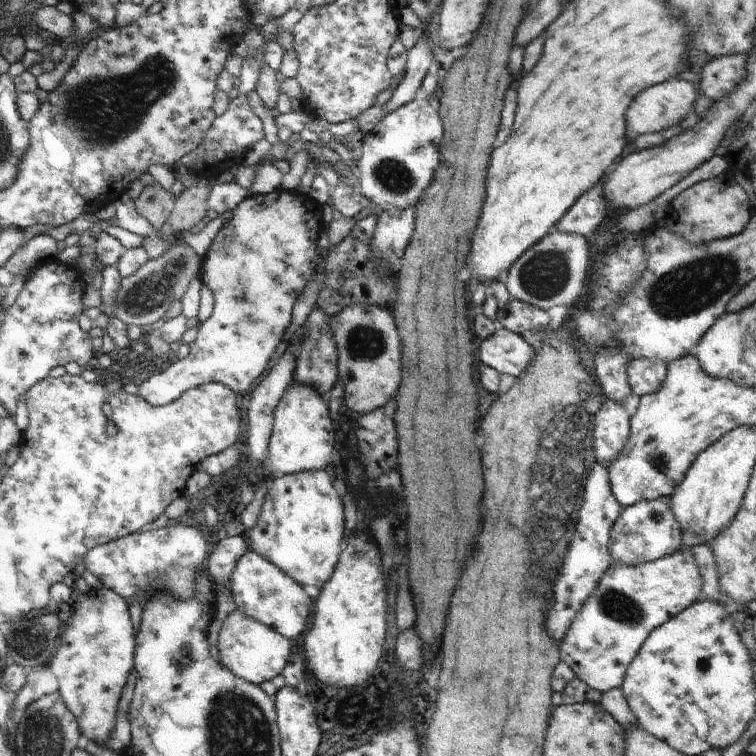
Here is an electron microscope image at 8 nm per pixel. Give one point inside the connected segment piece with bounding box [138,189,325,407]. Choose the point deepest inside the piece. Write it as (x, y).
(261, 260)

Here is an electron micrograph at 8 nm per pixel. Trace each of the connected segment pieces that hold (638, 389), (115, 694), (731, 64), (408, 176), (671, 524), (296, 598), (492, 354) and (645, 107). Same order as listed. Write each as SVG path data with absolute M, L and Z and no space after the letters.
M643 357L629 361L626 375L631 392L639 397L658 392L666 378L666 366L666 362Z
M108 588L92 589L78 606L75 614L65 613L64 615L68 628L62 630L56 656L49 666L52 674L58 679L58 693L62 696L62 702L66 704L66 708L72 712L78 722L83 742L91 740L102 746L108 742L108 738L114 732L118 702L127 684L127 678L134 669L136 634L127 601Z
M744 54L712 58L702 69L702 94L712 102L727 97L746 76L746 60Z
M428 99L411 101L405 106L383 116L378 124L369 127L358 152L356 175L358 190L371 203L386 210L404 210L415 208L424 194L424 190L432 183L436 168L440 166L440 144L443 143L443 122L439 113L432 108Z
M641 501L633 506L623 508L620 518L611 529L610 554L613 561L622 564L638 565L653 562L670 556L680 548L682 543L680 524L672 515L666 501Z
M249 551L237 561L236 568L230 576L230 592L236 602L237 610L276 630L288 641L294 643L306 630L306 622L310 618L310 606L312 606L310 596L300 584L294 582L290 576L281 572L280 568L262 558L260 554Z
M499 325L492 336L477 341L477 352L484 365L510 376L520 376L534 358L531 344Z
M671 78L667 82L652 86L640 92L628 112L626 112L627 132L633 136L653 134L679 125L682 119L690 115L695 106L697 95L691 82Z

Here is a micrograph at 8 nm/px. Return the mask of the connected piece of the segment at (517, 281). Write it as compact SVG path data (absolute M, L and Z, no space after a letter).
M552 230L540 242L532 244L532 247L508 268L503 280L511 299L548 311L553 306L572 306L576 302L583 294L589 267L588 240L578 234L562 234Z

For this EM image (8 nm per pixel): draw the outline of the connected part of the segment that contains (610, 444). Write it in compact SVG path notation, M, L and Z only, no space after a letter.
M609 399L594 415L593 452L600 464L608 466L620 456L630 435L630 420L624 404L616 404Z

